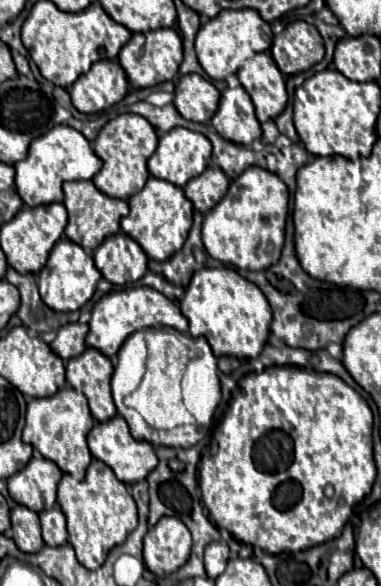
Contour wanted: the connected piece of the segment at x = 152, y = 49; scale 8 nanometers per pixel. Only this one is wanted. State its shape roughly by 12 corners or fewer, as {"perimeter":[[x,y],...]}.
{"perimeter":[[176,29],[134,33],[118,63],[132,87],[172,81],[182,63]]}

